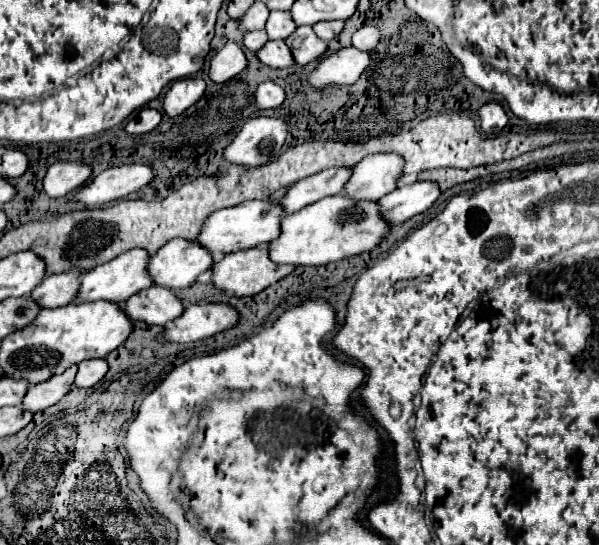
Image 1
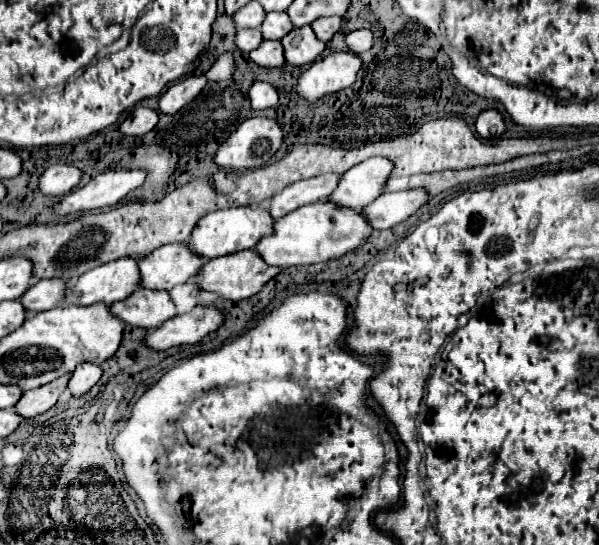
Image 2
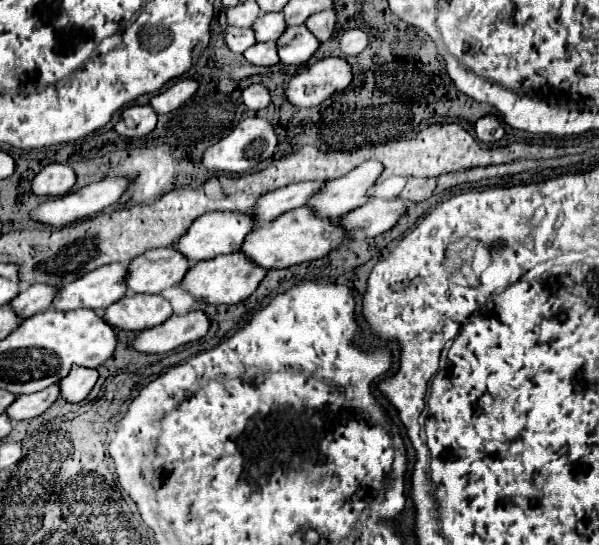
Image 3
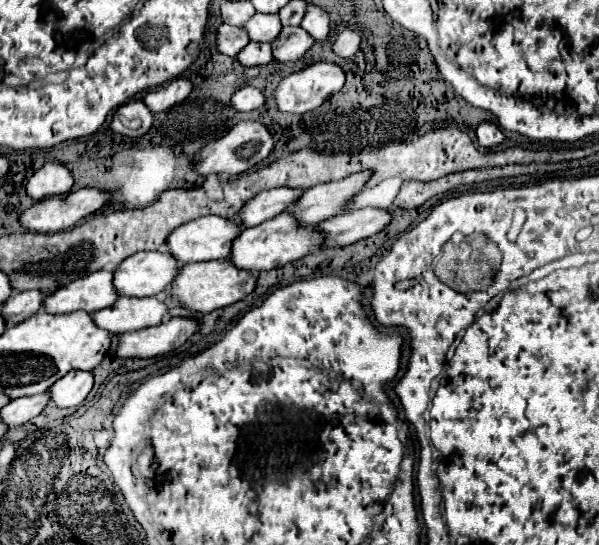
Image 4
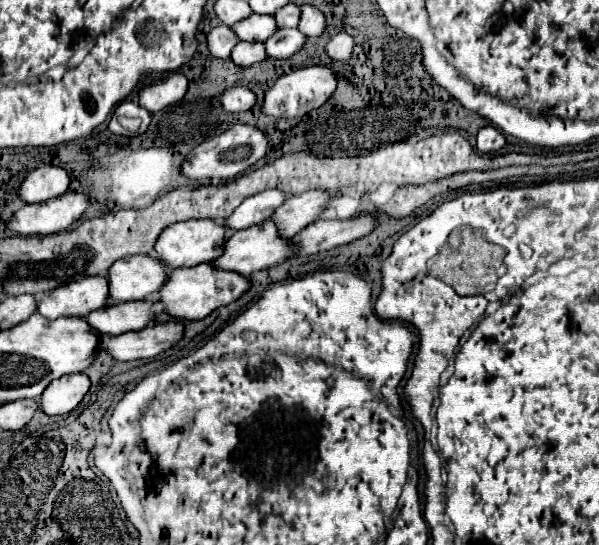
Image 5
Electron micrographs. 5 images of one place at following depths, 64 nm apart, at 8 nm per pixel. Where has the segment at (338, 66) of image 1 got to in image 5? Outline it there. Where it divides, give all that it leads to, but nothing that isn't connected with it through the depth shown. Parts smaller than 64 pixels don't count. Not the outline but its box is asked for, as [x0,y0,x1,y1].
[262,64,338,118]

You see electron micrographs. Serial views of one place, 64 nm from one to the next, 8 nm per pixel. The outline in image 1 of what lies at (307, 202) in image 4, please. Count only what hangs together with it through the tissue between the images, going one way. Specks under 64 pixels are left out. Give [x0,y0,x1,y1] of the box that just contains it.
[344,152,404,200]

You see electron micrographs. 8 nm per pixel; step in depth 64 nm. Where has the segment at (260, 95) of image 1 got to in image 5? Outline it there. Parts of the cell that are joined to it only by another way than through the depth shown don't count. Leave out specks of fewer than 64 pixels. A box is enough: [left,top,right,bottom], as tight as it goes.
[222,86,256,112]

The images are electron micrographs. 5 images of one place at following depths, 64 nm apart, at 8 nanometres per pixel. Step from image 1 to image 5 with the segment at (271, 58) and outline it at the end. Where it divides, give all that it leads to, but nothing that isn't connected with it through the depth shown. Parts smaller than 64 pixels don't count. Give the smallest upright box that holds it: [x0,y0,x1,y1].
[232,42,268,66]

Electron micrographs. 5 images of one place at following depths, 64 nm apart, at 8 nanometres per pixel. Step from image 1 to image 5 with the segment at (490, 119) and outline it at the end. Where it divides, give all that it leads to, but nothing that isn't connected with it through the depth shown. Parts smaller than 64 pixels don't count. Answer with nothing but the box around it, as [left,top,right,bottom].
[476,126,506,154]

